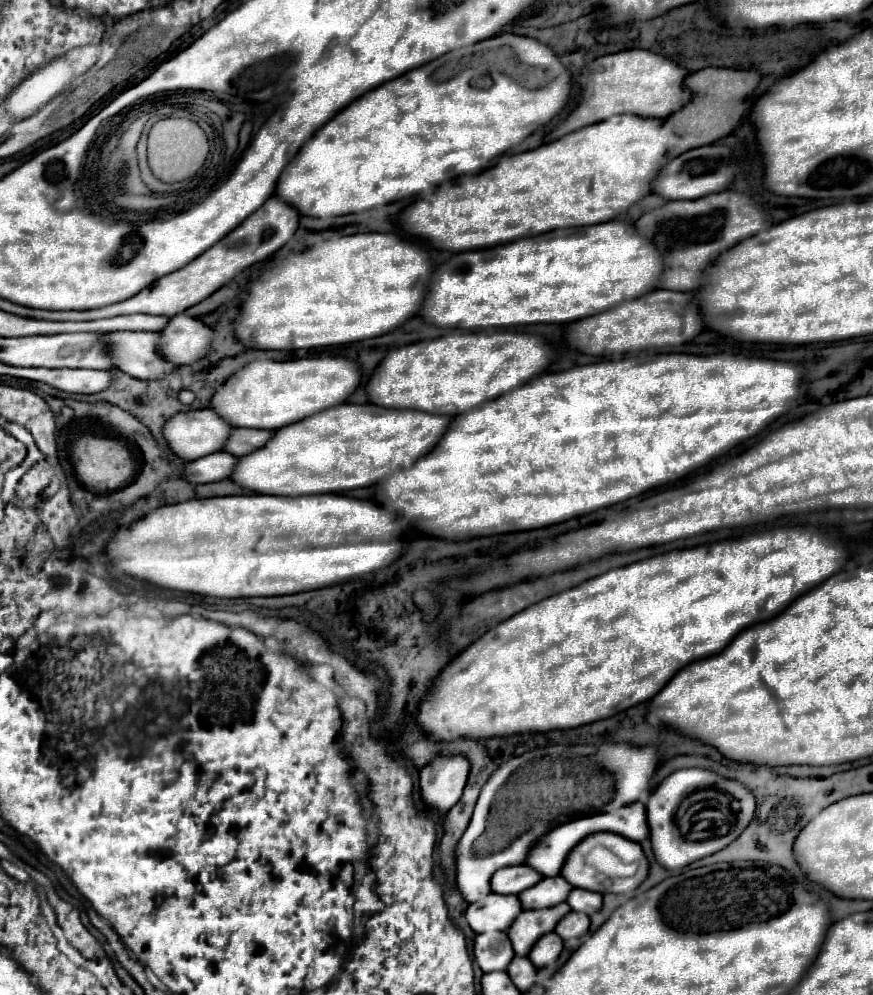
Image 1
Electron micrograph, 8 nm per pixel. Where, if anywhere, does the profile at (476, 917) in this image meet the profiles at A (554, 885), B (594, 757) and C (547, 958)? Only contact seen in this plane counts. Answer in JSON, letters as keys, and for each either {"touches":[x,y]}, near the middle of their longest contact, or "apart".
{"A":{"touches":[520,901]},"B":{"touches":[480,897]},"C":"apart"}

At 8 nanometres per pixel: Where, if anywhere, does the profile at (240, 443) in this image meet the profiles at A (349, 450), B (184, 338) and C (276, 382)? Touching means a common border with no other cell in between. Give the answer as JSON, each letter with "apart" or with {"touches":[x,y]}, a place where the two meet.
{"A":{"touches":[259,448]},"B":"apart","C":{"touches":[254,428]}}

